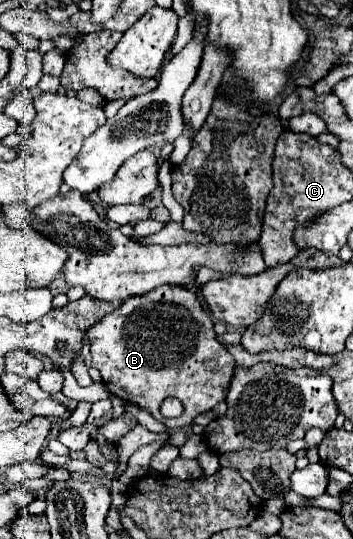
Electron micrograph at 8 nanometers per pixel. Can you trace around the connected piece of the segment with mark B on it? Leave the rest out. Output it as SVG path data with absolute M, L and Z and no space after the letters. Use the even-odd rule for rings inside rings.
M159 286L151 290L151 294L127 298L121 308L107 314L99 324L91 326L87 330L87 338L91 344L93 368L101 372L105 388L113 396L147 410L155 420L171 428L189 426L195 416L209 412L213 406L225 400L235 370L235 360L219 344L217 334L213 330L213 322L201 308L197 294L181 286ZM165 398L177 398L183 404L183 412L179 418L165 418L159 412L161 402Z

